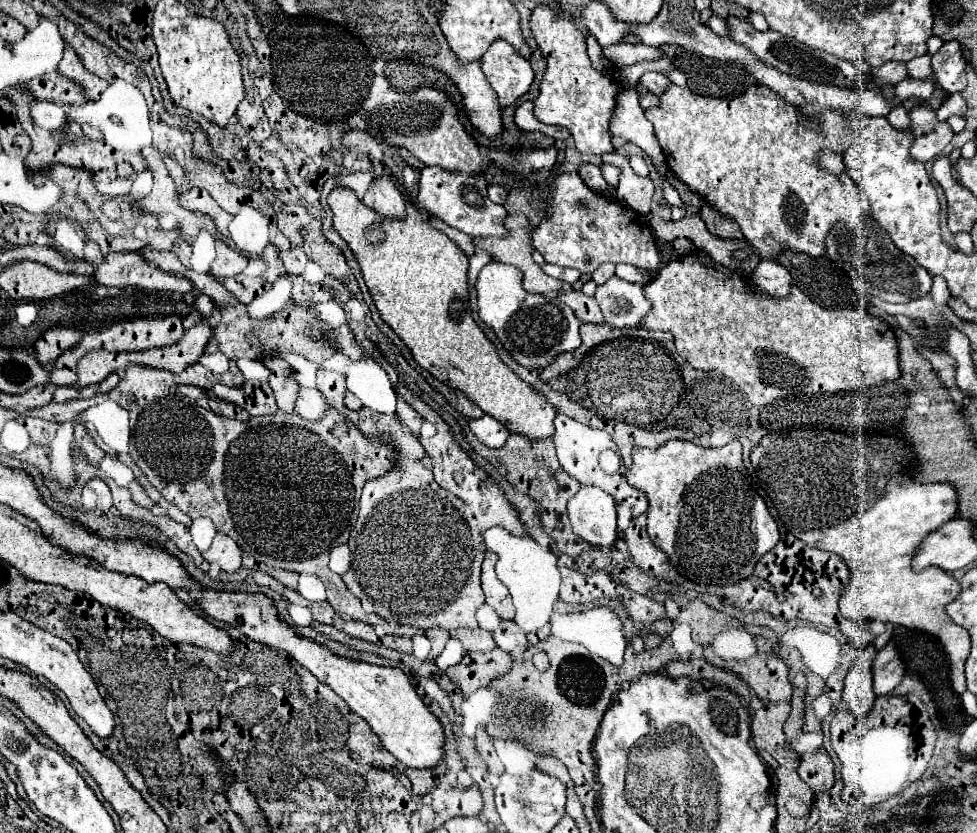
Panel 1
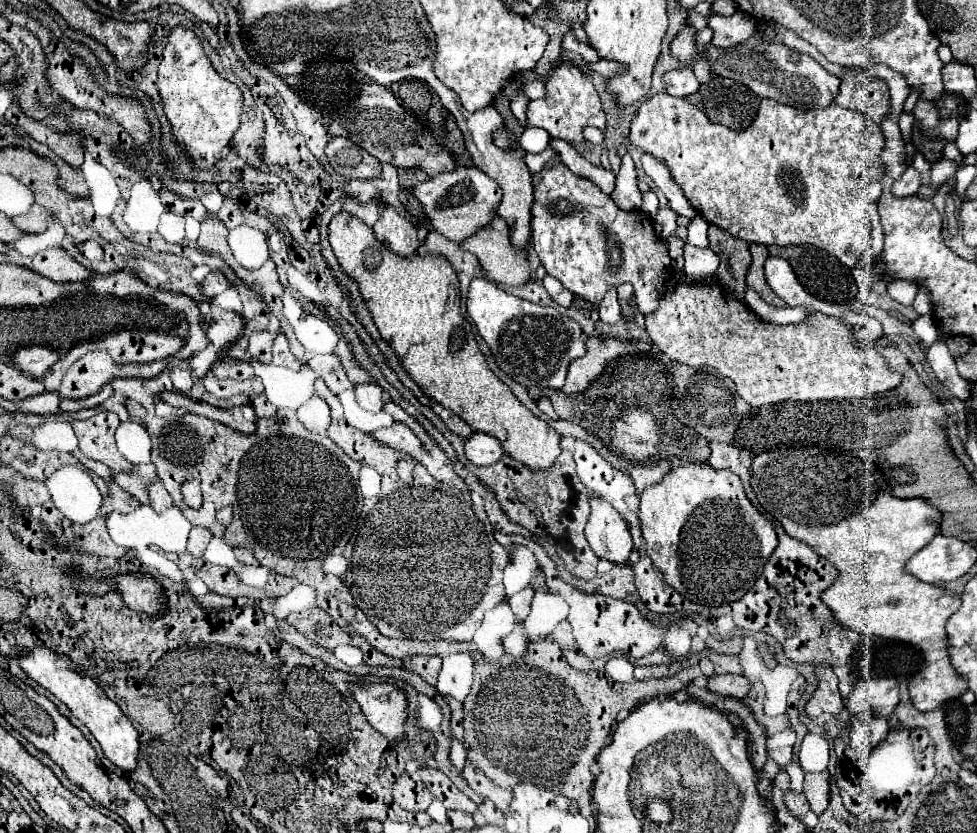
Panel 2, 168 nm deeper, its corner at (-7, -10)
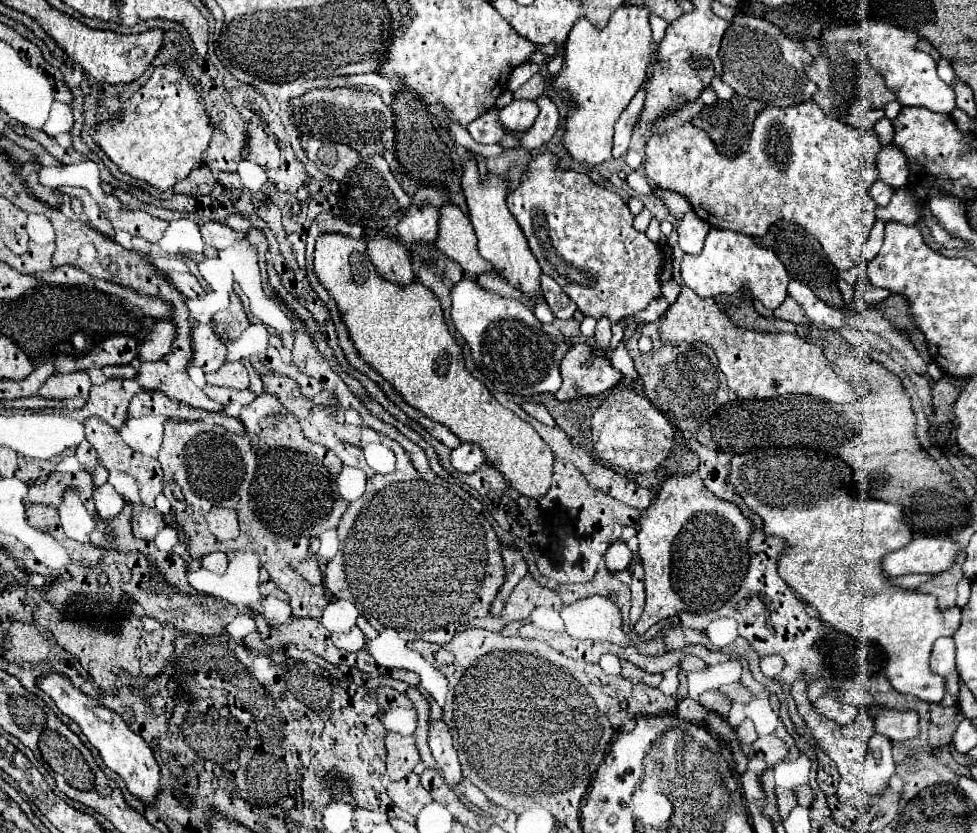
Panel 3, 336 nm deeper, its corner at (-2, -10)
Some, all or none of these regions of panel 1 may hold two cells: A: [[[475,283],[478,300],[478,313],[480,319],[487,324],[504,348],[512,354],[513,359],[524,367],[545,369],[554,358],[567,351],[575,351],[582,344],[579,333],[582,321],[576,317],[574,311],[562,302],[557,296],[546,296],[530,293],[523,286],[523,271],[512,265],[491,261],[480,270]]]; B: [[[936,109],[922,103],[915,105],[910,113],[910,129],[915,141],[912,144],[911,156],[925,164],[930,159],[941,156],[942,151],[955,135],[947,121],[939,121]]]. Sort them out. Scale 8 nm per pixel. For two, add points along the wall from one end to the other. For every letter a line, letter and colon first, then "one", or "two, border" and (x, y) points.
A: one
B: one

